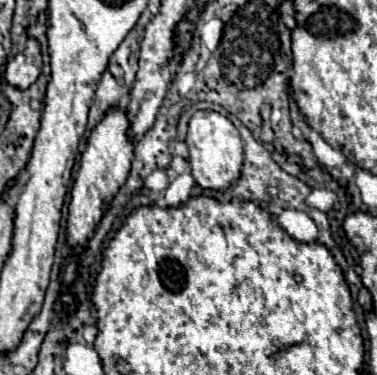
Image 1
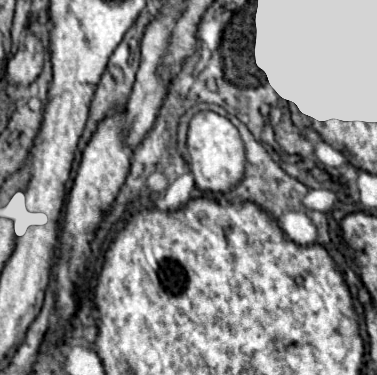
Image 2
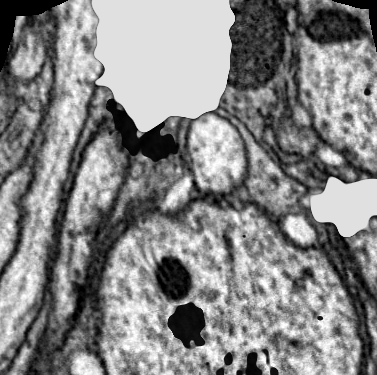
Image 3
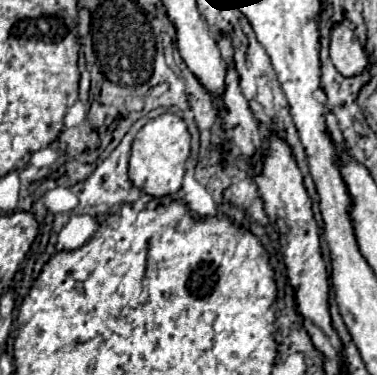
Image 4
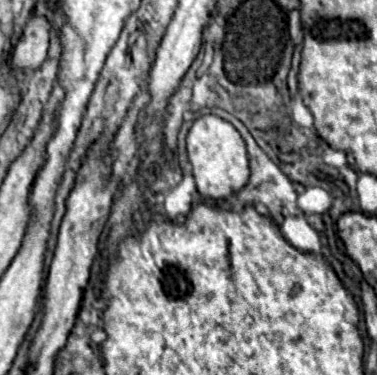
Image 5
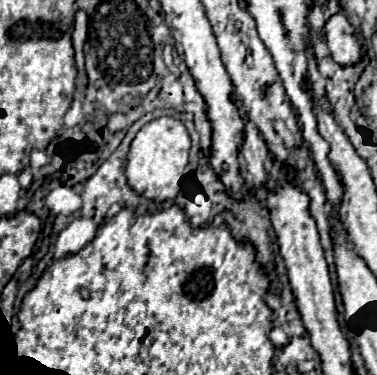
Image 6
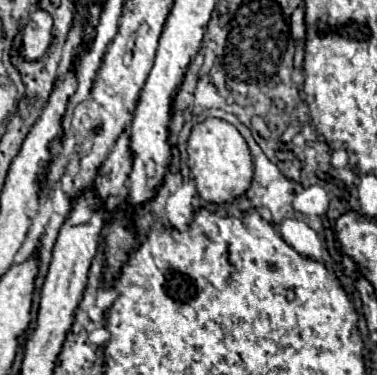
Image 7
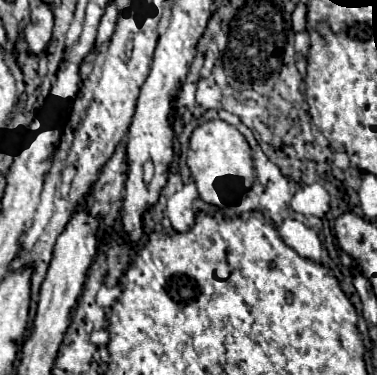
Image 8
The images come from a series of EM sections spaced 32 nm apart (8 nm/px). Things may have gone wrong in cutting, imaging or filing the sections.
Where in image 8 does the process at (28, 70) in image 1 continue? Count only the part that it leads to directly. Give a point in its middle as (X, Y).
(39, 32)

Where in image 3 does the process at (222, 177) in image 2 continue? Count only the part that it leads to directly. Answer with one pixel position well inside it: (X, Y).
(218, 153)

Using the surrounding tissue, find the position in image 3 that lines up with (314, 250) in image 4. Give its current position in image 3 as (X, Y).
(62, 250)

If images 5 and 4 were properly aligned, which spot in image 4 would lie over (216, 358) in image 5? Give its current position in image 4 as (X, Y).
(160, 358)

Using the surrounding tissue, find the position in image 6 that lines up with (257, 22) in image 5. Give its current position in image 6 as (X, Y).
(119, 22)

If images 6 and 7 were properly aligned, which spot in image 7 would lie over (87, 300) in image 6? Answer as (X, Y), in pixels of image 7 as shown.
(289, 300)

